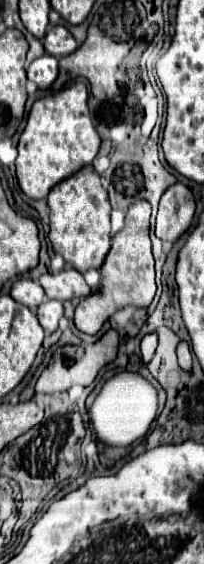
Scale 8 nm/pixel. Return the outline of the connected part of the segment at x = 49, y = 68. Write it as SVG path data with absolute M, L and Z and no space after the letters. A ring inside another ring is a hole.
M42 55L40 59L28 65L28 79L34 81L40 89L48 89L58 75L58 59L52 55Z

